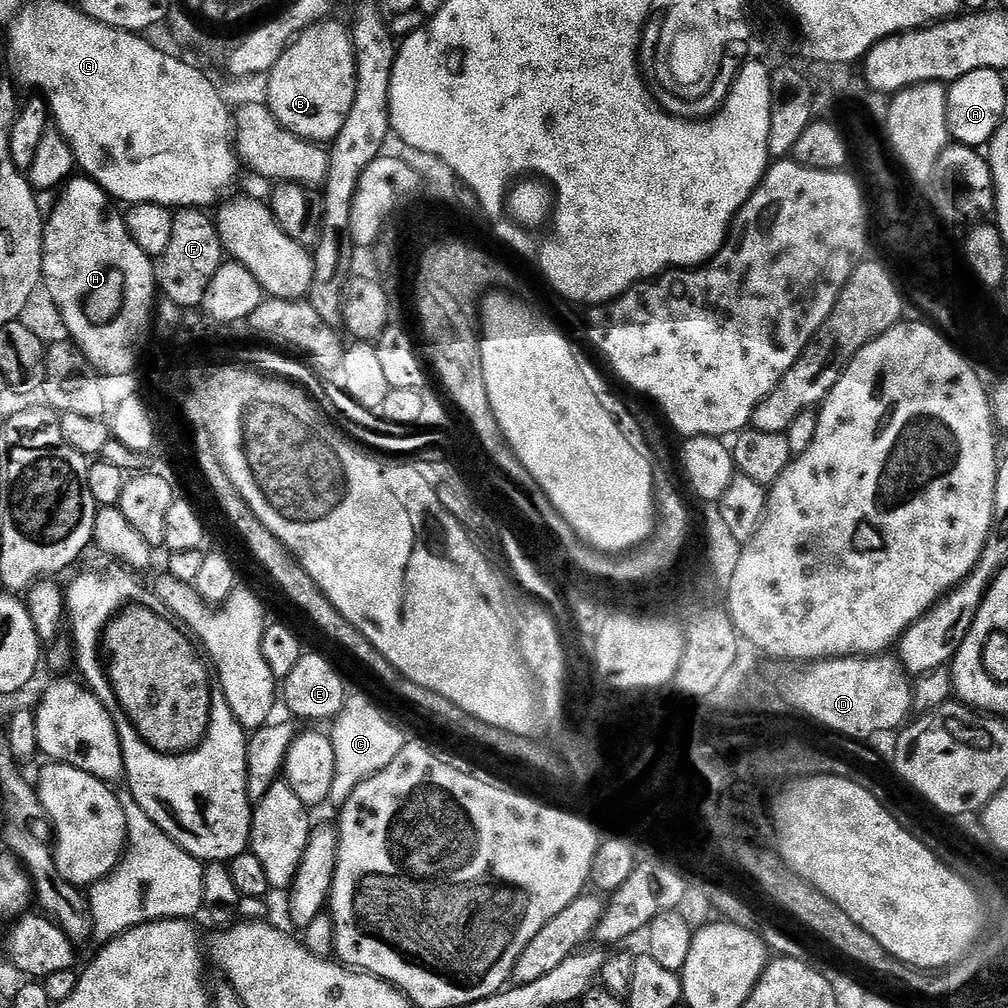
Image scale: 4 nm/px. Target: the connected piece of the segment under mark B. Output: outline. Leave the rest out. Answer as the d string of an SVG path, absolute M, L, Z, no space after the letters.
M336 18L320 20L301 32L291 44L285 48L282 58L267 73L268 109L278 118L278 122L286 130L309 142L331 142L336 139L338 130L342 130L342 122L350 114L350 106L354 106L354 90L356 89L356 55L352 45L352 33L347 23L339 24Z

